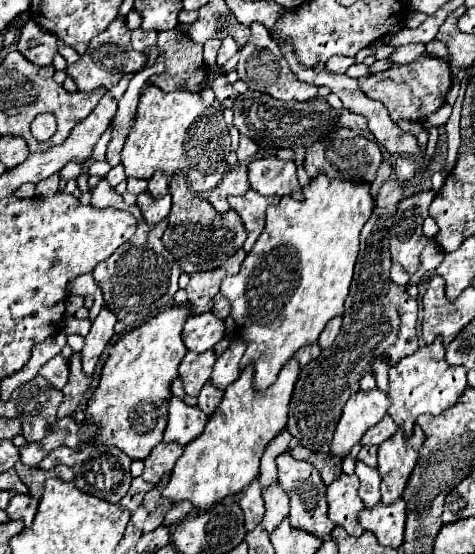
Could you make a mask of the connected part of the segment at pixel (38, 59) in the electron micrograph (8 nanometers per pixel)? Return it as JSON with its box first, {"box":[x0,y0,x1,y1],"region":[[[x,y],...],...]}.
{"box":[18,21,58,65],"region":[[[28,21],[22,27],[20,39],[18,39],[18,51],[34,65],[52,65],[58,37],[46,29],[42,29],[38,23]]]}

